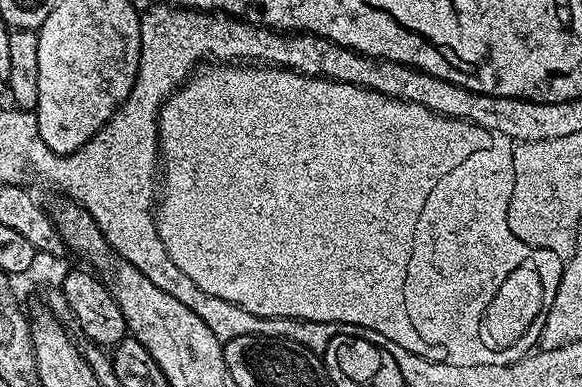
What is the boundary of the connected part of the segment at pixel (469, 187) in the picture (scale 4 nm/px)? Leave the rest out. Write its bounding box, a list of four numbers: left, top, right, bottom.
[155,63,533,367]

